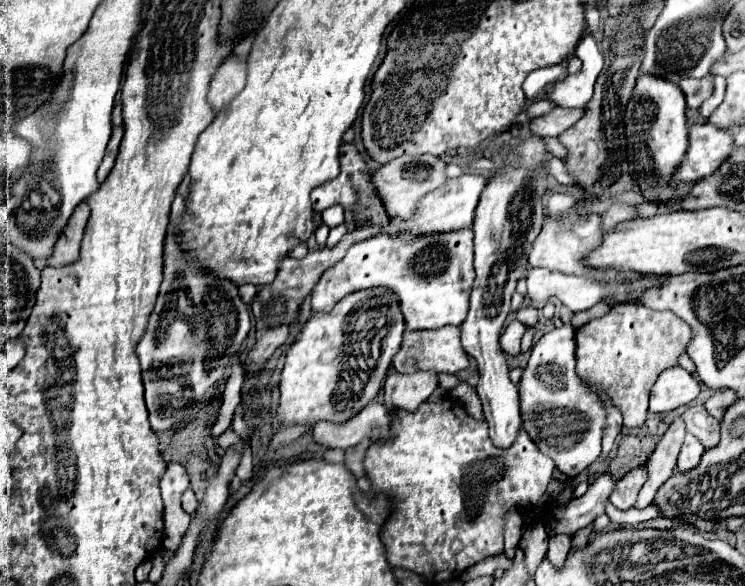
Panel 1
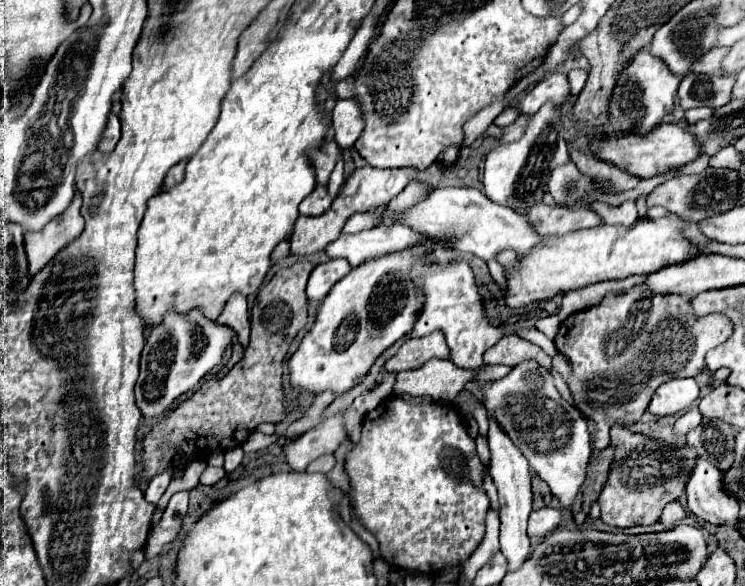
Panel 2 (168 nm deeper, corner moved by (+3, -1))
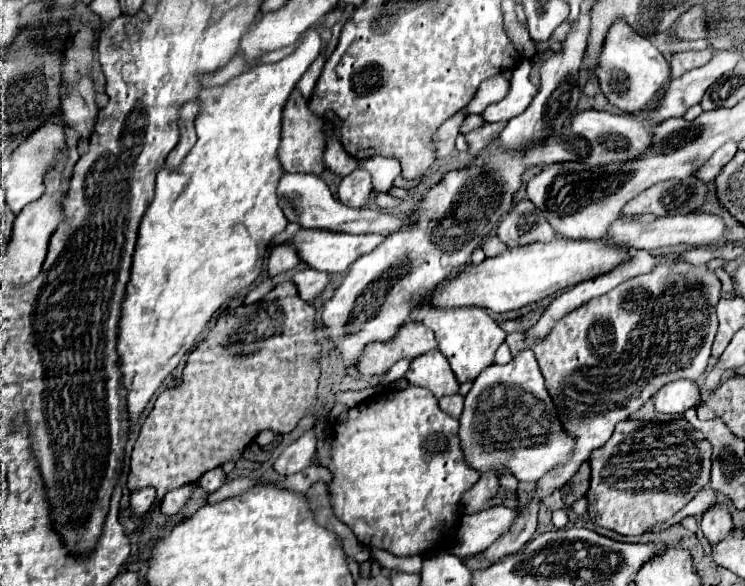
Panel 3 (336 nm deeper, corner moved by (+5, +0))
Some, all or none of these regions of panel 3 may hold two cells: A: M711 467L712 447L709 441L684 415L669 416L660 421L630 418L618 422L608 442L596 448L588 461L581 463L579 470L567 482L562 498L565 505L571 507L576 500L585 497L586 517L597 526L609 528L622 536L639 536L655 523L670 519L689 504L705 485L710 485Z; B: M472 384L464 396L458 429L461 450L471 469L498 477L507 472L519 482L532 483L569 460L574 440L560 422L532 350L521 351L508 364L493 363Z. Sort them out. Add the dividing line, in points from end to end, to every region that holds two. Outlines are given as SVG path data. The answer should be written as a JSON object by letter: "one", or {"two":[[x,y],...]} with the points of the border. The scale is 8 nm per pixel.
{"A":{"two":[[588,461],[590,477],[585,496]]},"B":"one"}

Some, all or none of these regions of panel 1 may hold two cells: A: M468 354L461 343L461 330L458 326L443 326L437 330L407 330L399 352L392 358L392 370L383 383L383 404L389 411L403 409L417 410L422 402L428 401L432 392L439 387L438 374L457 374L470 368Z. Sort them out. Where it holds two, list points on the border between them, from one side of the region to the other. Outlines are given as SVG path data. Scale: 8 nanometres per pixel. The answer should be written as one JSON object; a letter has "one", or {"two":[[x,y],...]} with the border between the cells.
{"A":{"two":[[392,371],[410,373],[416,370],[433,369],[438,373]]}}

